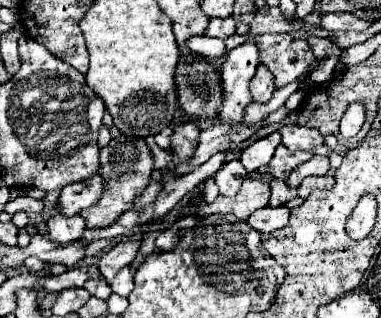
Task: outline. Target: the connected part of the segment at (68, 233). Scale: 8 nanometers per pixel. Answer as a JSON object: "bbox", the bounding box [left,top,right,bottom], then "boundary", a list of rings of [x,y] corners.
{"bbox":[48,214,86,246],"boundary":[[[56,214],[48,220],[48,238],[60,246],[80,240],[84,230],[86,230],[86,222],[82,220],[80,214],[78,216]]]}

